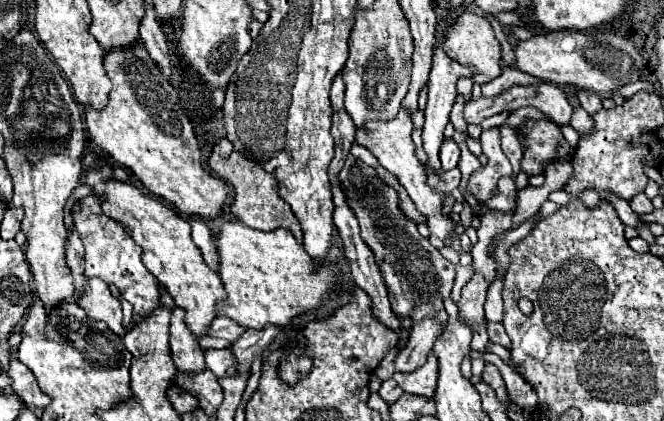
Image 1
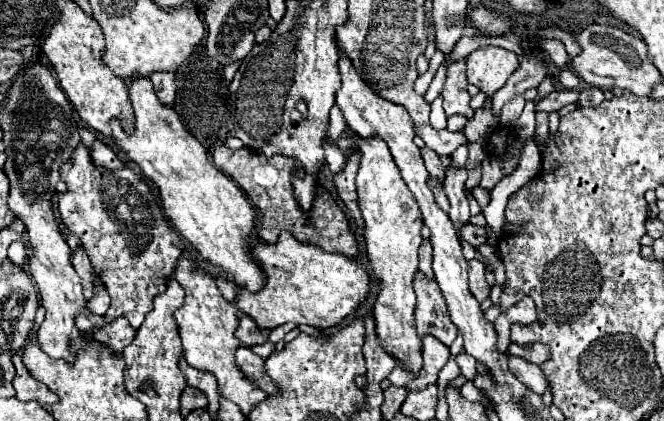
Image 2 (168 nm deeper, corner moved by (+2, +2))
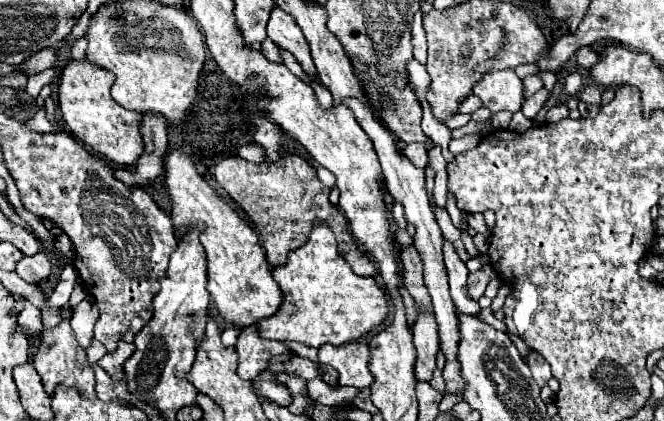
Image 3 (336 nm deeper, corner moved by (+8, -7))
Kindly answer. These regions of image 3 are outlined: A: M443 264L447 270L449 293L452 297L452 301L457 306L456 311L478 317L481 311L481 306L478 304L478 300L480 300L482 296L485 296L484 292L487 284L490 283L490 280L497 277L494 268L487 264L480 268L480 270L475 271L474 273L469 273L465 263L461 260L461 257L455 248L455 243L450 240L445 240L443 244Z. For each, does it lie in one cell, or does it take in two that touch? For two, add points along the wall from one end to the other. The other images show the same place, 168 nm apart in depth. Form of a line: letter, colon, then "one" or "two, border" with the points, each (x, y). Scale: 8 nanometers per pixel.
A: two, border (469, 273), (466, 279), (466, 293), (477, 301)

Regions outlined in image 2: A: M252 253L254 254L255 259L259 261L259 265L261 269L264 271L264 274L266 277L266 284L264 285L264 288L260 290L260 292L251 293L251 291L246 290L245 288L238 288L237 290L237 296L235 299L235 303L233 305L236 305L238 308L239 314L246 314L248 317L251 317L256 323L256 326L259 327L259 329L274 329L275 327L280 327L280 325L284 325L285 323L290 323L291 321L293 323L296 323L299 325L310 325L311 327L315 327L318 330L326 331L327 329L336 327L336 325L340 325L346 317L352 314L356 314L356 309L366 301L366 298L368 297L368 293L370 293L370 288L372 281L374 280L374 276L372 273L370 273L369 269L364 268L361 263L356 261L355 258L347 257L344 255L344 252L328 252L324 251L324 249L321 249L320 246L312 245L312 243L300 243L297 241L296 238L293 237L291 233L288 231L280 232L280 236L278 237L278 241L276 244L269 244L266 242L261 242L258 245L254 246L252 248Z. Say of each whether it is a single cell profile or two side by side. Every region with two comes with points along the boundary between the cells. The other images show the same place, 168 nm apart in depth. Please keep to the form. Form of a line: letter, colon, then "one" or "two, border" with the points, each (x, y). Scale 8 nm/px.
A: one

